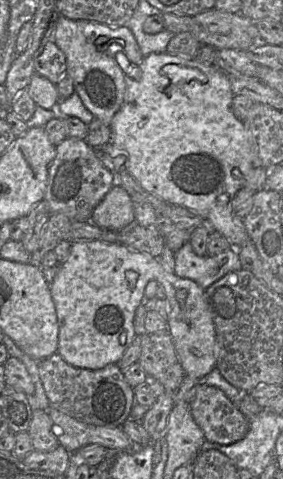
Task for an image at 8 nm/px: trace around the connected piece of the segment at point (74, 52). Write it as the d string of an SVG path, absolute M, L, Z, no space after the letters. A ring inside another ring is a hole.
M59 16L53 40L66 57L66 73L72 78L74 90L82 103L95 118L110 126L124 99L125 74L114 57L108 57L101 51L105 50L109 44L117 43L123 46L127 59L139 66L144 56L132 32L125 26L110 27L94 21L75 21ZM100 36L107 37L109 42L97 47L95 41Z

